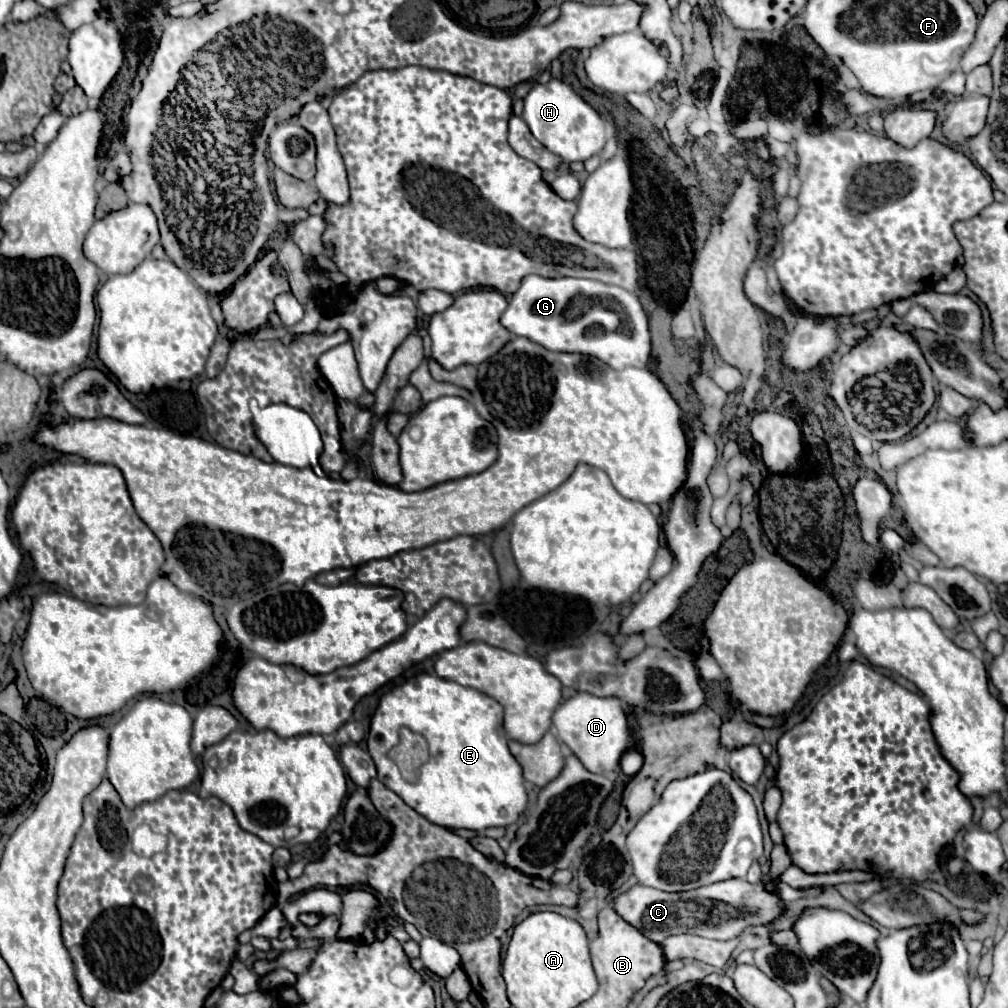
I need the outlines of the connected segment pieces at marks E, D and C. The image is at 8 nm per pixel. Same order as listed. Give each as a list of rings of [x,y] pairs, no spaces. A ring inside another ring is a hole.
[[[419,672],[407,678],[405,682],[393,686],[389,692],[381,696],[379,706],[371,718],[371,732],[367,736],[367,748],[377,766],[377,778],[389,790],[401,796],[407,806],[411,806],[415,812],[419,812],[433,824],[441,824],[445,828],[455,828],[455,830],[467,828],[467,830],[481,832],[491,826],[509,826],[517,822],[517,818],[527,808],[523,772],[521,772],[519,762],[511,756],[507,748],[507,736],[503,730],[503,706],[491,696],[475,688],[465,688],[457,682],[443,680],[427,672]],[[401,726],[407,726],[413,732],[419,732],[421,736],[425,736],[429,744],[429,752],[431,752],[429,762],[425,762],[419,768],[419,776],[413,784],[401,778],[399,768],[387,756],[387,752],[393,746],[397,746],[401,740],[401,734],[399,734]]]
[[[585,692],[575,694],[565,700],[553,714],[553,724],[557,736],[567,748],[581,760],[581,764],[595,774],[617,776],[619,760],[623,752],[631,746],[631,736],[627,728],[627,716],[621,710],[619,700],[603,700]]]
[[[733,878],[687,892],[663,892],[637,884],[615,900],[615,910],[653,942],[663,942],[667,936],[675,934],[731,940],[751,924],[767,924],[775,920],[781,914],[781,902],[779,896],[765,892],[761,884],[747,884],[747,880]]]

